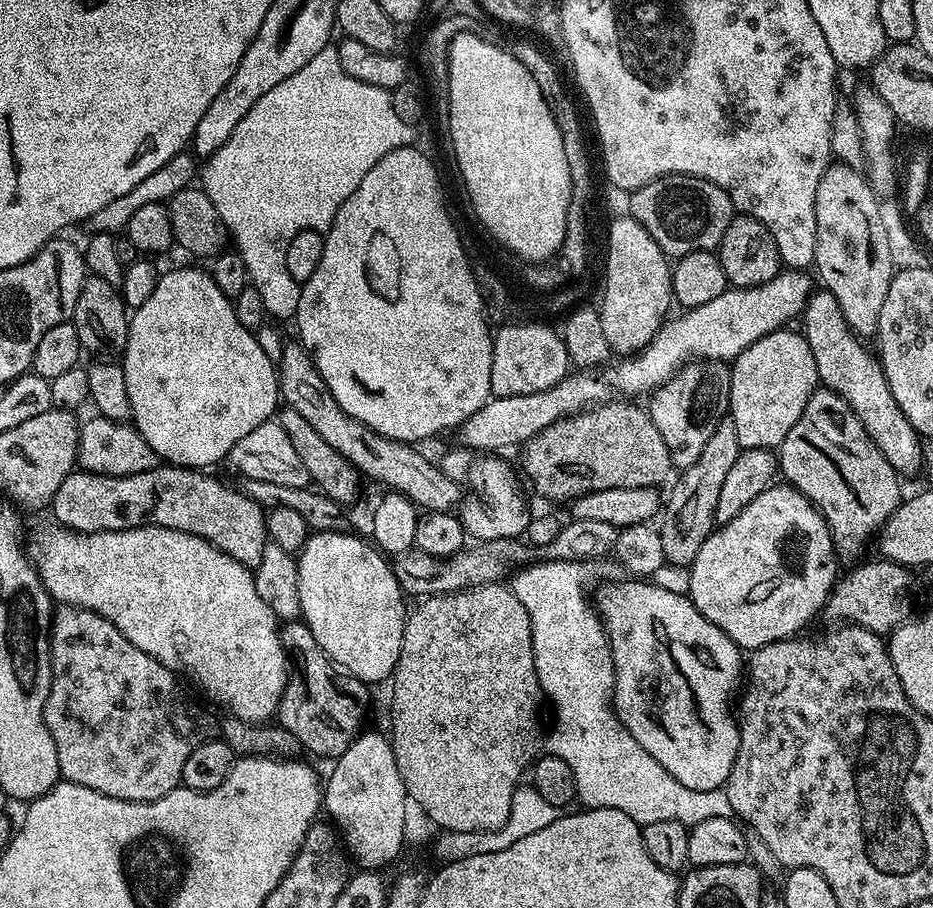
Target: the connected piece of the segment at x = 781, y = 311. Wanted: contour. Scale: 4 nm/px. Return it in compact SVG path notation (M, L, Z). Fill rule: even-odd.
M782 270L770 282L766 282L758 288L733 288L729 286L718 298L713 298L711 302L706 302L706 306L698 306L681 311L680 317L676 321L666 322L658 330L658 334L650 343L645 346L644 351L639 354L628 354L612 368L612 384L617 388L619 395L624 398L640 398L645 394L651 394L664 385L667 380L671 380L677 372L685 366L697 360L719 360L721 362L731 362L736 359L742 350L754 346L758 338L762 338L771 332L781 331L792 319L799 317L804 310L804 304L814 291L812 285L813 277L804 270Z

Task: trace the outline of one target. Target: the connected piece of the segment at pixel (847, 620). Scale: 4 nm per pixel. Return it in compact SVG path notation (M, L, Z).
M875 559L869 564L857 563L845 576L843 573L837 579L822 613L823 619L829 620L829 625L856 624L887 637L898 625L905 623L904 599L907 598L908 587L912 584L912 576L908 573L911 571L905 565L896 564L892 560Z

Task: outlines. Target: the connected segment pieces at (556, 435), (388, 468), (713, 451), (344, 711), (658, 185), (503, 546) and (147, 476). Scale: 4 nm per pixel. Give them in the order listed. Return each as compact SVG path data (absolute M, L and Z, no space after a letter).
M612 398L591 409L560 419L534 438L525 441L522 448L524 470L535 490L548 500L566 504L594 490L656 488L668 475L673 475L670 450L666 442L662 442L662 434L658 434L658 426L654 426L647 411L636 404L639 403Z
M288 342L284 346L284 354L278 361L278 375L280 378L280 395L287 407L298 410L318 435L342 458L350 461L361 475L369 476L372 480L378 480L387 489L400 492L417 509L430 512L452 512L461 503L461 485L455 480L446 478L446 474L440 469L439 463L427 460L419 451L419 447L411 444L403 444L397 440L386 438L370 426L350 418L338 402L334 402L334 394L330 394L330 386L322 382L322 374L314 366L311 356L299 342Z
M726 418L720 423L718 430L714 430L710 442L706 442L698 462L679 473L680 481L673 486L672 493L666 496L666 503L662 508L663 515L668 517L658 524L664 559L669 565L691 566L698 550L702 550L702 542L706 542L708 535L717 527L718 494L740 451L742 449L734 430L734 422L731 418Z
M303 619L289 620L279 629L280 641L288 654L290 671L280 699L279 723L298 738L305 753L335 758L343 754L365 727L369 689L358 678L349 676L314 642Z
M663 176L635 189L629 196L632 197L628 200L627 211L672 258L719 249L722 234L726 234L726 226L730 226L734 215L726 190L697 176Z
M569 519L567 523L561 527L558 538L554 538L554 542L550 542L543 549L533 548L527 543L521 542L519 539L510 539L490 541L486 546L476 546L480 548L471 548L471 546L468 546L459 552L455 552L452 556L445 557L431 556L425 552L413 550L410 552L403 552L402 555L395 557L394 571L405 593L412 595L413 592L414 595L420 596L416 598L445 596L448 592L461 592L463 588L476 588L479 584L495 584L503 581L505 578L511 577L514 570L532 561L539 562L546 559L589 562L588 560L596 560L607 553L609 555L615 549L618 536L619 529L611 526L608 522L586 522L585 520Z
M161 466L129 476L103 476L73 470L58 486L50 505L57 525L76 532L117 532L153 524L155 528L182 530L201 536L234 562L254 570L262 562L262 550L270 543L265 509L239 487L223 484L195 468Z

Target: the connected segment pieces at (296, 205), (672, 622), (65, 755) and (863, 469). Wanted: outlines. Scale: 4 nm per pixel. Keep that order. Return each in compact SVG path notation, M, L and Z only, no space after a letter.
M327 47L318 54L314 54L314 58L310 58L310 62L306 62L306 66L302 66L302 70L290 74L290 78L278 82L278 86L274 86L274 90L262 94L262 98L258 98L258 102L254 102L254 106L250 106L246 118L242 118L242 122L238 122L238 126L234 126L234 134L230 134L230 138L226 138L226 142L222 142L222 146L214 155L203 161L202 180L204 176L204 181L202 181L202 187L204 192L210 198L214 210L218 210L218 218L222 218L222 222L228 227L231 243L233 245L236 243L234 245L235 251L242 258L248 271L249 285L254 290L258 290L258 294L262 297L262 306L269 317L277 316L280 320L291 321L298 310L301 281L290 278L290 269L286 267L286 246L290 246L294 234L302 234L302 230L327 232L328 227L334 222L342 202L346 202L346 198L350 198L350 194L354 194L354 190L358 190L362 178L366 178L366 174L370 174L373 166L377 162L382 162L382 158L386 158L386 154L390 154L390 150L409 147L413 143L412 132L414 132L413 125L402 122L402 118L398 118L398 113L394 110L391 91L387 88L370 86L366 82L358 82L358 78L350 78L350 74L346 74L346 70L342 70L342 62L338 62L338 54L331 47Z
M640 578L629 581L620 586L606 586L596 597L598 615L612 644L616 675L612 702L616 716L634 734L638 746L654 762L662 762L682 786L690 790L723 788L740 745L734 697L742 680L742 650L721 628L706 619L687 596L679 596Z
M72 604L59 605L52 614L52 689L46 698L44 721L58 750L61 777L103 796L148 804L182 784L186 758L206 740L217 739L218 720L188 700L177 677L150 654L142 654L106 618Z
M820 386L806 402L802 418L786 434L778 449L778 472L797 488L824 516L832 529L837 557L848 566L861 559L868 539L880 529L902 503L901 477L878 450L858 422L858 414L836 392Z

